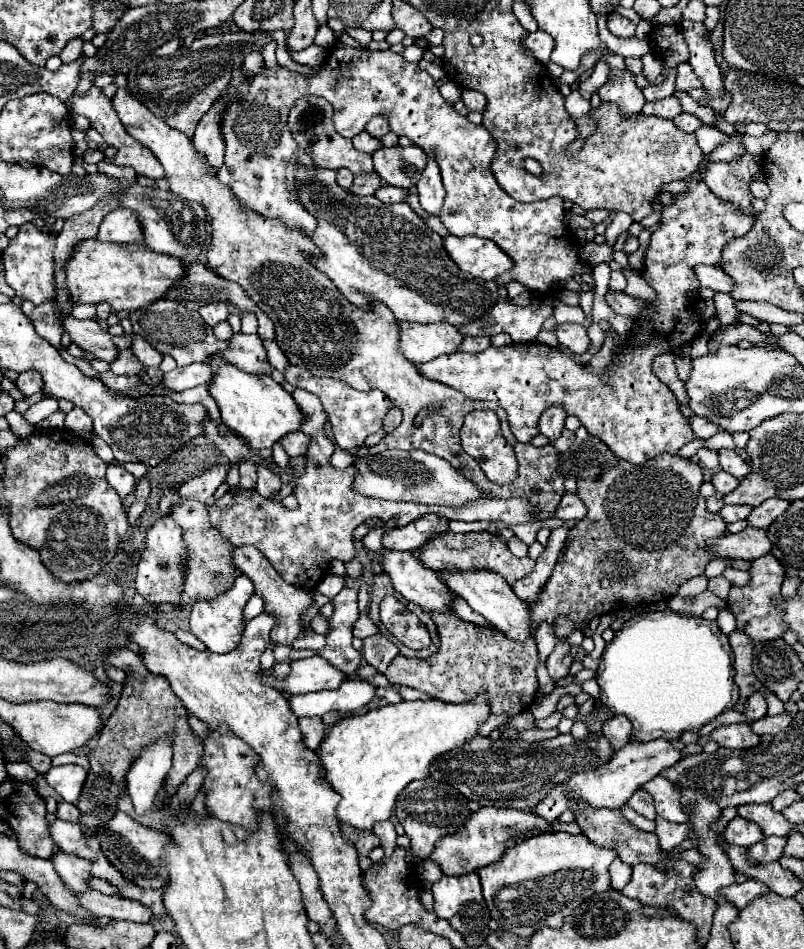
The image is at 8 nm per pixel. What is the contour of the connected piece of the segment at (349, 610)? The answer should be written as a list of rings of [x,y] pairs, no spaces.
[[[342,588],[340,594],[332,598],[332,606],[334,614],[328,620],[326,646],[318,650],[318,656],[340,670],[350,672],[356,670],[362,660],[362,654],[352,648],[352,626],[360,618],[358,592],[354,588]]]

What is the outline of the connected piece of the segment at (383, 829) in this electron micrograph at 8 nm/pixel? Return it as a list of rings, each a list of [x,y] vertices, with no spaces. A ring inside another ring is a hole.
[[[390,820],[380,822],[380,824],[376,824],[376,828],[372,832],[380,838],[380,846],[384,848],[384,858],[382,860],[388,860],[392,850],[396,848],[396,830],[394,830],[394,824]]]

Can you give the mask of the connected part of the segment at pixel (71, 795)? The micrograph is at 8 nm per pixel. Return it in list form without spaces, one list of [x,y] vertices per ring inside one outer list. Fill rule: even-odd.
[[[66,764],[66,766],[52,766],[46,774],[44,780],[66,800],[66,802],[76,802],[80,798],[84,780],[88,778],[88,772],[82,766],[76,764]]]

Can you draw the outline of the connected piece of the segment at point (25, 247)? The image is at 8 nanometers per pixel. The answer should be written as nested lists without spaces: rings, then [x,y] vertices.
[[[32,224],[20,226],[16,238],[10,240],[8,248],[2,252],[2,266],[6,272],[6,282],[16,290],[16,296],[30,300],[34,304],[48,302],[54,296],[54,276],[52,276],[52,254],[54,254],[56,236],[38,230]]]

